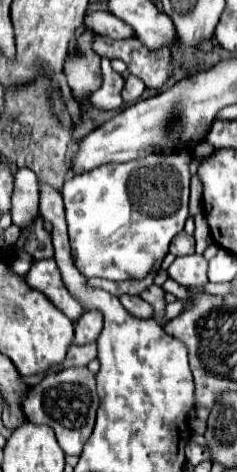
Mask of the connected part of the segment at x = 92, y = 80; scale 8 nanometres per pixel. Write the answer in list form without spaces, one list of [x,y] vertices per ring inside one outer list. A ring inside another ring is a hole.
[[[85,28],[83,34],[79,34],[73,44],[73,48],[81,48],[81,56],[69,54],[63,68],[69,88],[79,98],[85,94],[93,94],[101,84],[101,68],[99,68],[101,58],[89,48],[89,42],[93,42],[93,30]]]

